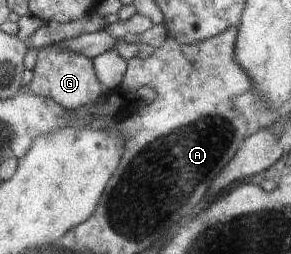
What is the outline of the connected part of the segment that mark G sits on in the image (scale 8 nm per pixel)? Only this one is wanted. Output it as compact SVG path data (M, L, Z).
M56 43L39 49L36 66L32 71L34 78L28 85L28 91L54 99L54 102L62 105L66 110L74 110L90 102L96 103L103 92L106 92L106 88L98 80L91 58L66 51Z

